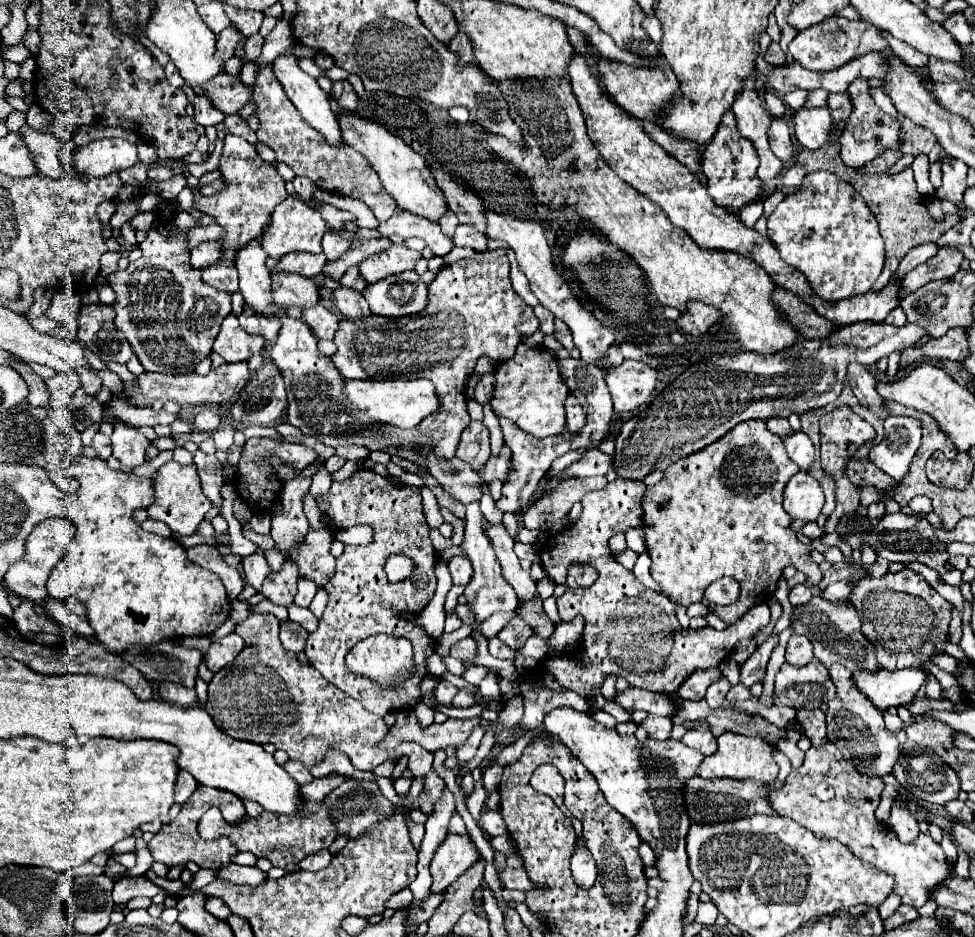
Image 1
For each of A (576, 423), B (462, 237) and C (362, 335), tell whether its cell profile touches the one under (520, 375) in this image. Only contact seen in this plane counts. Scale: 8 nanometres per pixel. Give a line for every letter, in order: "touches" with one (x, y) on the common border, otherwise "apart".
A: touches (565, 413)
B: apart
C: touches (510, 357)

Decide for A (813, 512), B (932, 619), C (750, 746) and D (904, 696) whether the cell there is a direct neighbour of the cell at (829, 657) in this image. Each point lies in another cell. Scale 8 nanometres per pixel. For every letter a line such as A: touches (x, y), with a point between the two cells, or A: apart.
A: apart
B: touches (867, 637)
C: apart
D: touches (867, 671)

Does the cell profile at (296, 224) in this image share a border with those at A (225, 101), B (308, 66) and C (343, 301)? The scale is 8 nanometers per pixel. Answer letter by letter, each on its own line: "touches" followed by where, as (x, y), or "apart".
A: apart
B: apart
C: apart

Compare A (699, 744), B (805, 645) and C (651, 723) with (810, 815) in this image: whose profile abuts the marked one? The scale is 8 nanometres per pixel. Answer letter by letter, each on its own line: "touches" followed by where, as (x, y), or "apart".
A: apart
B: apart
C: apart

